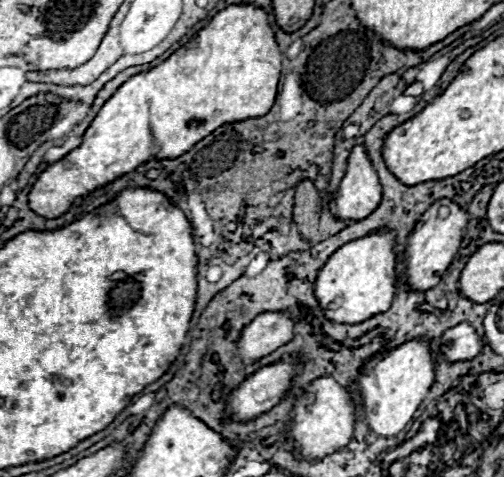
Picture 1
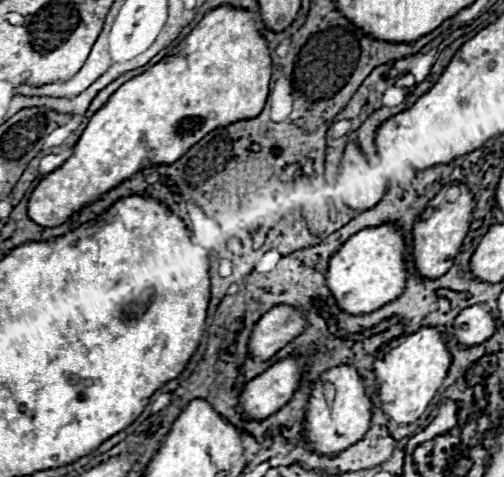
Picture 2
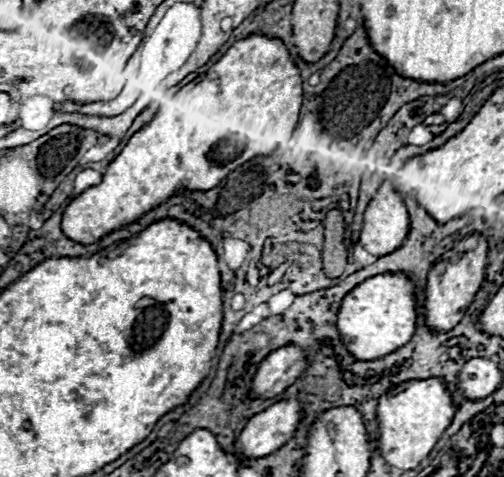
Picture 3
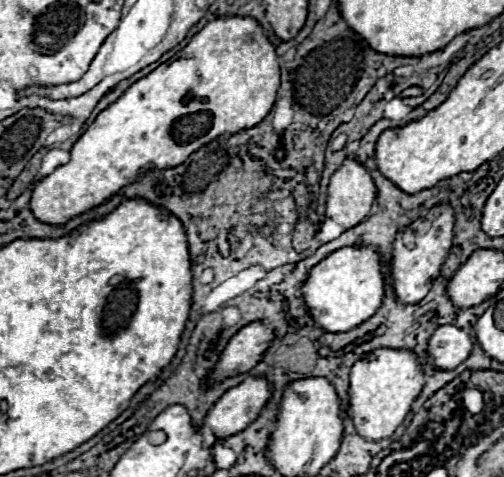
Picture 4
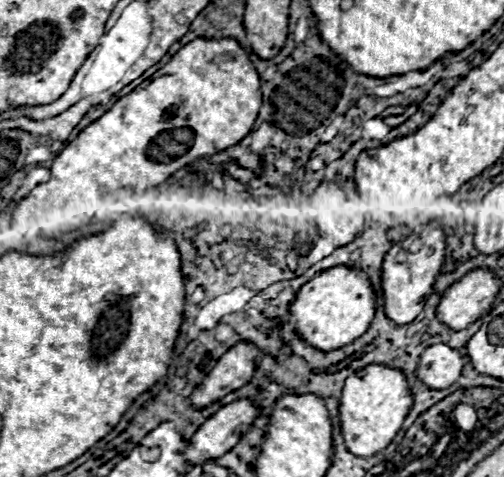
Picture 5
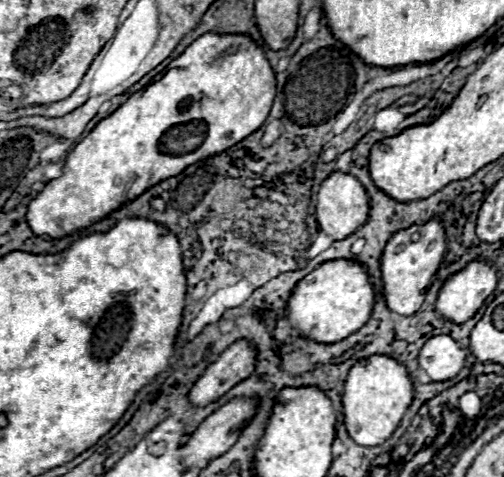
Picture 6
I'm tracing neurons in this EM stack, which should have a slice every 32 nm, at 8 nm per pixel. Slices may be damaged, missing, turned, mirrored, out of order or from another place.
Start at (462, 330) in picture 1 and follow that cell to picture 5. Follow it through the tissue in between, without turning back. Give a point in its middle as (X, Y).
(441, 365)

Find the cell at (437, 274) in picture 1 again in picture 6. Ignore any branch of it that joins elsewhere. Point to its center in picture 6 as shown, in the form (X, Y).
(413, 256)

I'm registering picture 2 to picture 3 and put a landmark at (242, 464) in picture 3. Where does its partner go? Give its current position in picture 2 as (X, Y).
(240, 432)

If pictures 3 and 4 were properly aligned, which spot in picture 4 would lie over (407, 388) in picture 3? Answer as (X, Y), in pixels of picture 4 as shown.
(381, 357)

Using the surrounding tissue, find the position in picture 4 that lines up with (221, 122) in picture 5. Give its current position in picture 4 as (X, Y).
(240, 105)

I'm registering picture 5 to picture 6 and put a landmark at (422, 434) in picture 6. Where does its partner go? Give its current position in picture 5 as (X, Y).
(416, 445)

